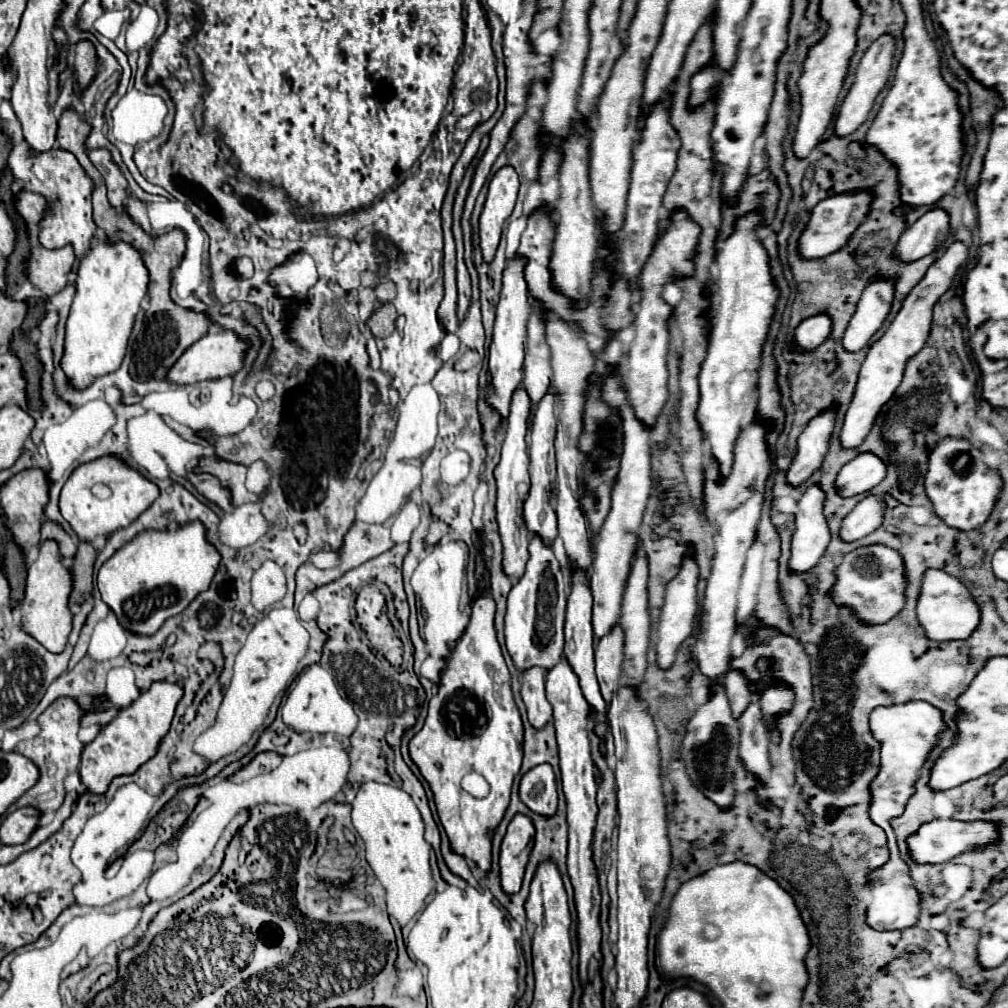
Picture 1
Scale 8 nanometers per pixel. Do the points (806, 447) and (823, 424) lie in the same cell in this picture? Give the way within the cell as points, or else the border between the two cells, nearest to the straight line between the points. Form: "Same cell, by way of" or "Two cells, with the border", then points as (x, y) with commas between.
Same cell, by way of (814, 436)

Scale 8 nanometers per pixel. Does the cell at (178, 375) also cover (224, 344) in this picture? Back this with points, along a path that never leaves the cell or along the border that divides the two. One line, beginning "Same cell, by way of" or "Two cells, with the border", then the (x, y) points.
Same cell, by way of (194, 365), (226, 347)

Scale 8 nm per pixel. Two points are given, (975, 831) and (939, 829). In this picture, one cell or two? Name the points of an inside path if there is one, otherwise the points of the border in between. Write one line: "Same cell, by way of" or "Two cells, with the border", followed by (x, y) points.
Same cell, by way of (951, 836)

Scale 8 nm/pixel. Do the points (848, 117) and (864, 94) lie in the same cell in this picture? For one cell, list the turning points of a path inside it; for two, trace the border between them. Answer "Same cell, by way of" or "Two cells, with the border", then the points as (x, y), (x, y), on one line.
Same cell, by way of (852, 105)

